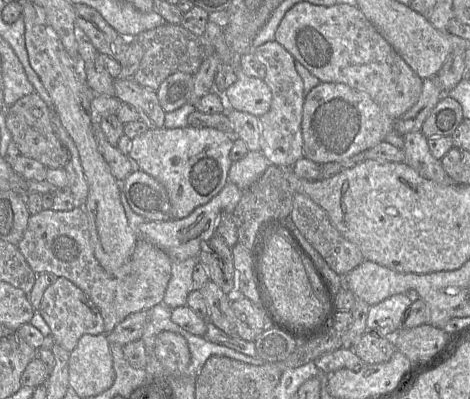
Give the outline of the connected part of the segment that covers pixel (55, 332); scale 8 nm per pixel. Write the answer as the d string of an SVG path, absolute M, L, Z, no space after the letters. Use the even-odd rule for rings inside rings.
M58 277L46 288L38 311L49 326L55 343L69 352L76 347L78 340L84 334L106 334L98 308L79 287L65 277Z

